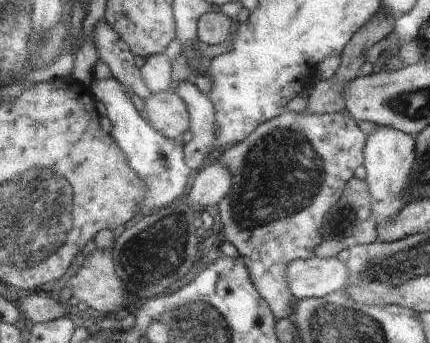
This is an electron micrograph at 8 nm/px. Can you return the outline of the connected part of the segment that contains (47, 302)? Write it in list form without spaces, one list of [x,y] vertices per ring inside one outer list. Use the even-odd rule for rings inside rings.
[[[31,292],[16,304],[23,319],[30,323],[52,322],[68,316],[67,304],[51,299],[43,293]]]

